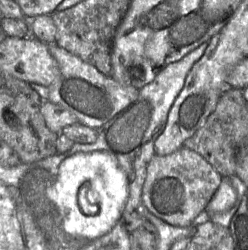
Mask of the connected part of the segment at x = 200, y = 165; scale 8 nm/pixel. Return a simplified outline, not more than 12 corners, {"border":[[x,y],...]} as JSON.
{"border":[[182,147],[147,166],[142,208],[189,225],[223,177]]}

